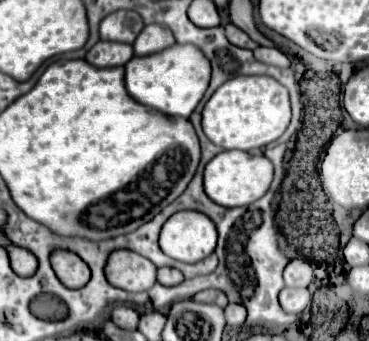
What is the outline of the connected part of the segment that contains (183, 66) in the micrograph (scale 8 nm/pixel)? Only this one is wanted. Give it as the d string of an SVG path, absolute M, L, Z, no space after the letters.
M174 44L168 50L162 50L162 52L150 54L150 56L142 56L142 58L134 56L124 68L126 68L126 90L130 92L130 96L134 100L138 100L140 104L156 108L170 116L188 118L194 112L194 108L198 106L198 102L202 100L202 96L208 88L208 82L210 82L210 60L194 44Z

